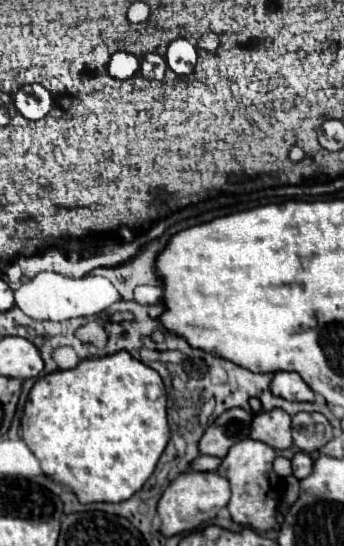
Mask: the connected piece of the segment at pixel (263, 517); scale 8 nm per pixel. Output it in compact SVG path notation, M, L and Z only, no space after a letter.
M240 440L222 460L218 474L228 478L232 486L232 498L228 502L228 510L232 520L242 526L252 526L254 530L270 530L278 522L278 502L282 498L282 480L272 470L272 460L276 458L276 450L260 440Z

